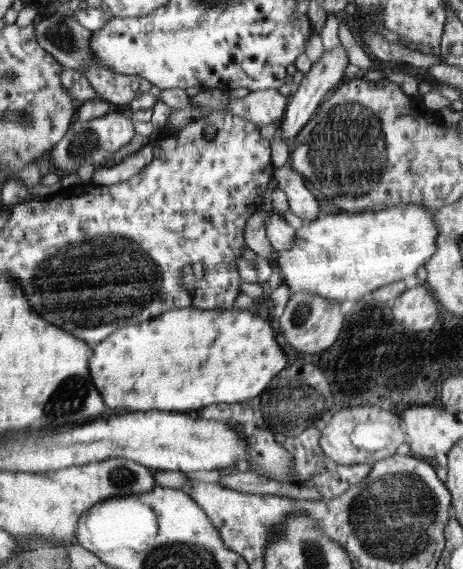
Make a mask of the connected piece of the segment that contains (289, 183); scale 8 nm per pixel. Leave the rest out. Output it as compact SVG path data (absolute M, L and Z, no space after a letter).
M289 163L276 168L278 188L284 190L290 204L290 211L305 221L314 221L322 215L316 197L308 190L304 183L304 176L300 175Z

